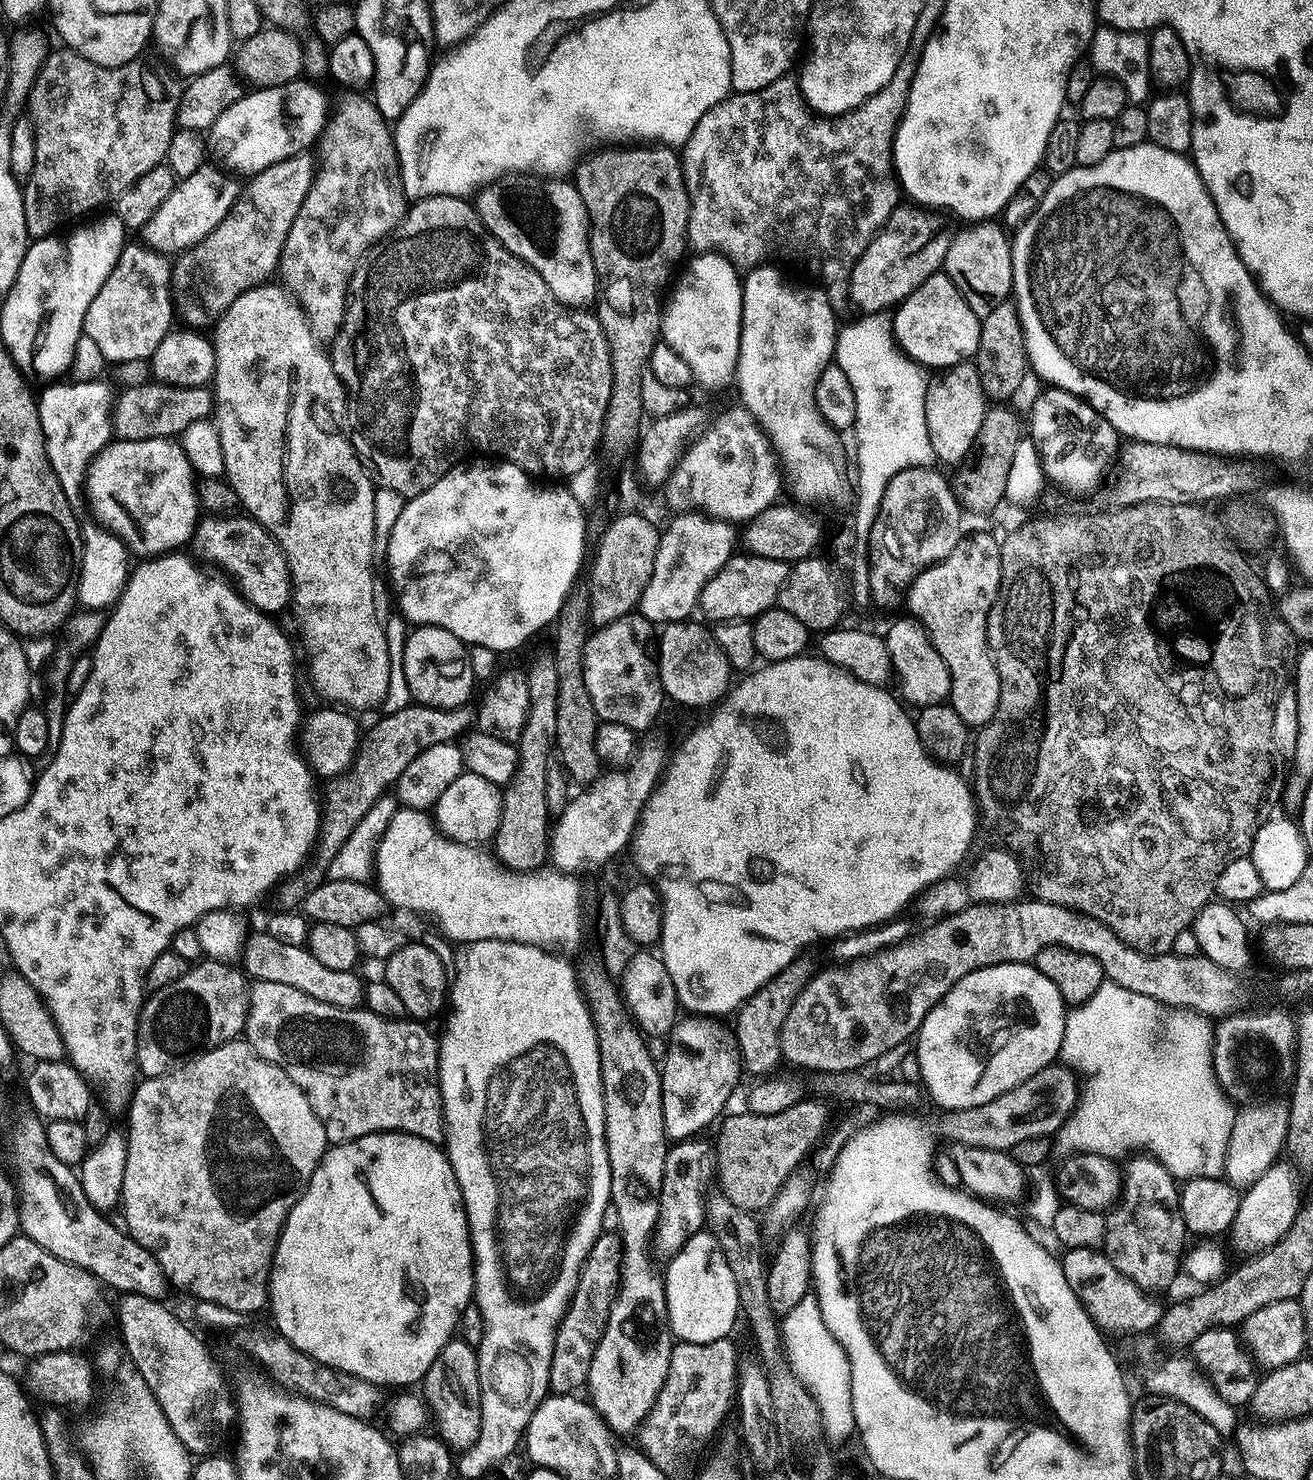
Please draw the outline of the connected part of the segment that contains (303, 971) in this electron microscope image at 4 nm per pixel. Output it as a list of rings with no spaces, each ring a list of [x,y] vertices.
[[[266,934],[251,935],[243,949],[243,960],[243,971],[253,981],[282,982],[282,986],[294,986],[296,990],[302,990],[302,994],[310,994],[310,998],[318,998],[318,1002],[326,1002],[330,1006],[365,1007],[365,981],[360,981],[355,971],[330,970],[322,966],[322,962],[318,962],[318,958],[314,958],[314,954],[310,954],[307,947],[278,942],[278,938],[270,938]]]

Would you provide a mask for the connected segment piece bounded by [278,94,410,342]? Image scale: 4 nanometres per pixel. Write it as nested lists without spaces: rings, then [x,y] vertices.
[[[344,94],[344,97],[342,97],[340,100],[340,105],[338,105],[337,108],[334,108],[334,111],[328,116],[324,129],[318,139],[318,147],[314,152],[316,161],[314,164],[315,172],[312,177],[312,185],[306,194],[306,198],[302,202],[302,206],[298,210],[298,214],[294,218],[294,222],[290,226],[290,234],[286,238],[284,249],[280,255],[278,277],[280,276],[281,281],[279,280],[279,283],[283,285],[285,289],[287,289],[292,299],[300,305],[301,310],[304,312],[305,318],[308,320],[310,330],[314,335],[316,335],[317,340],[321,342],[335,341],[336,336],[339,335],[345,324],[345,313],[348,311],[348,307],[350,305],[348,283],[351,282],[352,275],[355,274],[356,266],[359,264],[360,259],[362,259],[362,262],[365,257],[369,255],[368,248],[373,247],[372,249],[375,249],[377,245],[379,245],[381,241],[383,241],[385,237],[391,233],[392,229],[395,228],[396,225],[408,215],[408,210],[410,207],[410,199],[408,200],[407,194],[404,193],[404,180],[402,177],[400,177],[402,165],[400,163],[400,155],[396,149],[396,138],[394,135],[393,125],[389,123],[389,121],[385,120],[384,115],[377,110],[375,103],[373,103],[369,97],[367,100],[367,98],[364,96],[367,95]]]

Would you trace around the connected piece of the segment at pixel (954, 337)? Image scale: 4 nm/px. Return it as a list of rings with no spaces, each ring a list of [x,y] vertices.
[[[943,270],[934,273],[922,286],[901,300],[894,312],[894,335],[899,347],[925,369],[943,370],[975,357],[979,346],[981,317],[970,310],[958,286]]]

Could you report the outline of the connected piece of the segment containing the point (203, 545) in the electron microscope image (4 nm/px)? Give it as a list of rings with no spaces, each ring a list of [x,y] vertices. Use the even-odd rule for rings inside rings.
[[[208,514],[197,523],[190,548],[201,561],[213,564],[221,573],[229,572],[231,583],[248,603],[262,612],[277,614],[289,607],[292,582],[288,574],[288,560],[276,545],[276,539],[247,514]]]

